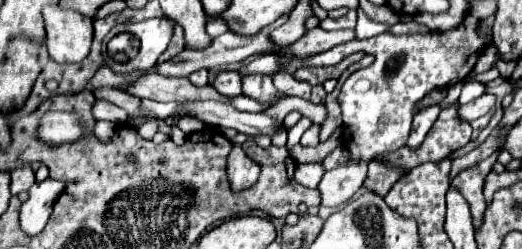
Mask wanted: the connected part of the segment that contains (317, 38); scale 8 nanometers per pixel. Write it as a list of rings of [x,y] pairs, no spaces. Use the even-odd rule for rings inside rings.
[[[315,27],[311,31],[307,31],[299,41],[295,41],[289,49],[283,51],[285,57],[297,55],[297,57],[305,57],[311,53],[321,53],[321,51],[329,51],[331,47],[339,45],[339,43],[347,43],[355,39],[355,33],[351,29],[345,31],[325,31],[321,27]]]

